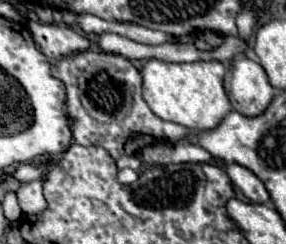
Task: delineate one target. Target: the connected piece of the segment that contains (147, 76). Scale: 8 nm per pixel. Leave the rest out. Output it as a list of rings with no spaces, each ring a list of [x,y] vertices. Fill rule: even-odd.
[[[149,58],[141,66],[143,98],[161,120],[185,124],[189,130],[209,130],[217,126],[217,120],[231,112],[231,102],[223,88],[225,66],[219,60],[197,60],[191,64],[171,64]]]

